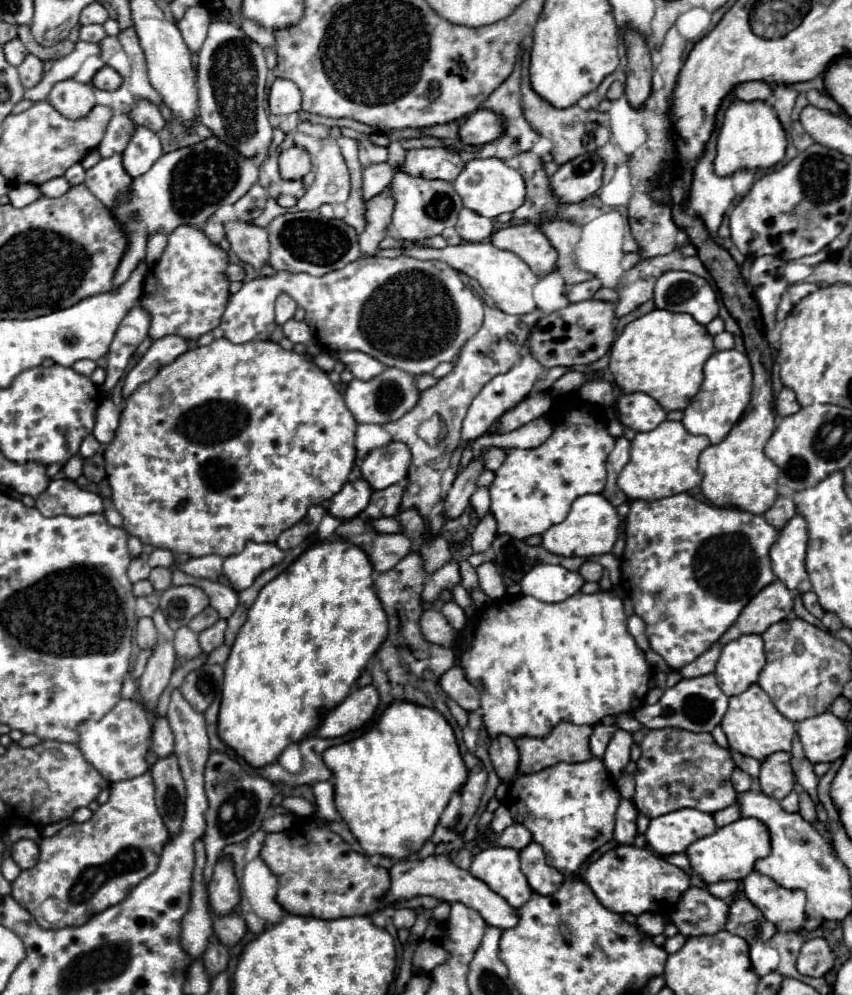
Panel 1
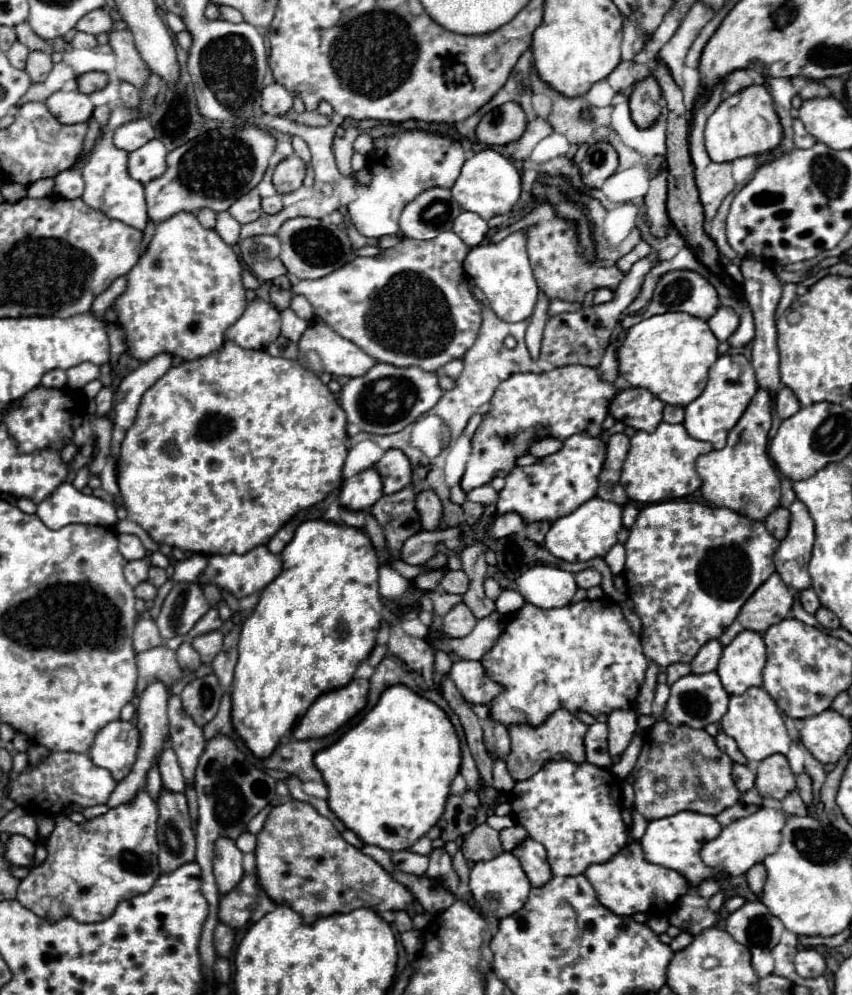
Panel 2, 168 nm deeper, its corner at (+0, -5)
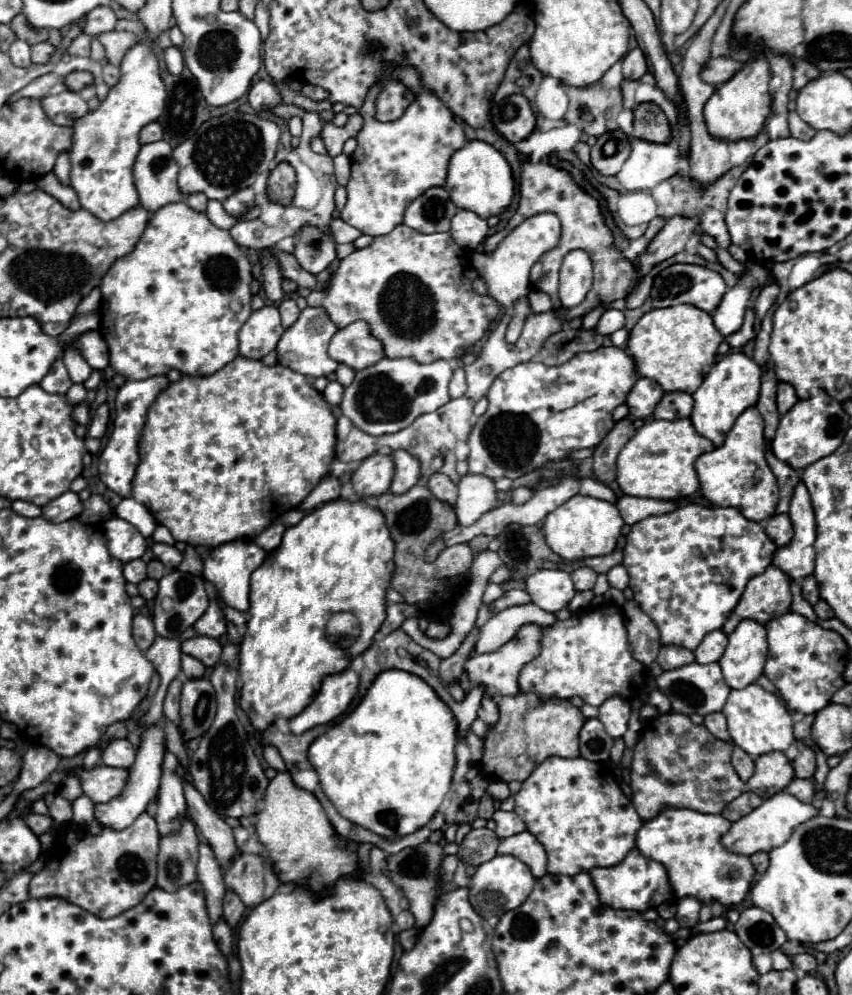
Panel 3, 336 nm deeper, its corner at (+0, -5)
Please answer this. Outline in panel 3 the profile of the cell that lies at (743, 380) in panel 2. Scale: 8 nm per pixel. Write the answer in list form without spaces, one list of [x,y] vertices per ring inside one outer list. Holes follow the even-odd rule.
[[[727,353],[713,365],[713,369],[705,375],[699,389],[693,393],[695,407],[691,413],[691,421],[695,429],[707,437],[715,447],[721,447],[725,441],[725,435],[731,431],[735,419],[747,409],[753,407],[759,399],[759,387],[761,387],[761,367],[749,359],[743,353]]]

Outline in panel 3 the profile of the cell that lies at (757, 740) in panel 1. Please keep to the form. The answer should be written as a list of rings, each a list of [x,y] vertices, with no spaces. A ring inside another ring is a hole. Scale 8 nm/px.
[[[751,683],[745,689],[733,689],[723,707],[723,715],[727,717],[727,729],[733,743],[751,757],[759,757],[769,751],[785,751],[795,741],[791,711],[785,707],[781,697],[765,691],[757,683]]]

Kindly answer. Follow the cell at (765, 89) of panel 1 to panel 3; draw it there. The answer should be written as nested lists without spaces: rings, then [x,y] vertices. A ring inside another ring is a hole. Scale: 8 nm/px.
[[[711,57],[701,69],[701,79],[711,85],[721,85],[741,69],[741,63],[731,57]]]

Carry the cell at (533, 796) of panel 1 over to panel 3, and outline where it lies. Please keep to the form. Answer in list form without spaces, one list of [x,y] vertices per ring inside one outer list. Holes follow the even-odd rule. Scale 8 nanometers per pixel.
[[[547,757],[523,781],[521,791],[515,795],[515,813],[525,819],[527,831],[531,831],[545,847],[549,857],[547,873],[553,875],[577,875],[593,867],[611,867],[623,861],[627,851],[635,847],[635,833],[643,823],[639,815],[635,815],[629,797],[625,797],[625,793],[617,785],[611,769],[607,765],[587,761],[583,757],[575,757],[575,759]]]

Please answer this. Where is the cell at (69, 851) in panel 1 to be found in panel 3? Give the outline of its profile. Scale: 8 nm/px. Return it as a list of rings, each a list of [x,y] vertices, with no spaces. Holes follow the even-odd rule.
[[[147,813],[139,815],[137,821],[123,831],[103,829],[99,835],[91,835],[85,829],[69,829],[63,835],[63,853],[51,859],[43,871],[35,873],[29,895],[33,899],[63,897],[97,917],[115,917],[139,905],[155,887],[157,851],[157,823]]]

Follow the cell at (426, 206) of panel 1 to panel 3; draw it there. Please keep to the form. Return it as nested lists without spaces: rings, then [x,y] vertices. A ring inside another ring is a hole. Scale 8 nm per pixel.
[[[431,187],[421,197],[411,201],[403,223],[419,233],[441,233],[449,231],[455,211],[457,207],[449,199],[449,193],[443,187]]]

